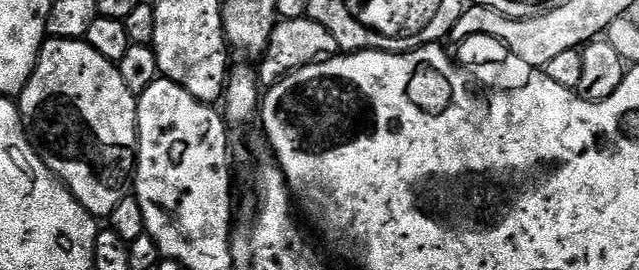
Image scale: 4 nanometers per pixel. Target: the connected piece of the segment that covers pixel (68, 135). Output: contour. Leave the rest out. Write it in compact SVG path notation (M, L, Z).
M47 37L42 44L42 50L38 53L38 63L28 80L28 84L22 89L22 93L17 95L16 105L18 113L22 116L22 125L26 127L26 133L31 142L34 143L39 156L46 162L46 167L52 171L55 178L63 183L70 195L76 199L95 219L105 219L114 209L120 200L128 197L132 190L134 172L138 165L138 99L124 84L124 76L120 76L115 63L104 60L96 48L92 48L84 40L64 40L63 38Z

